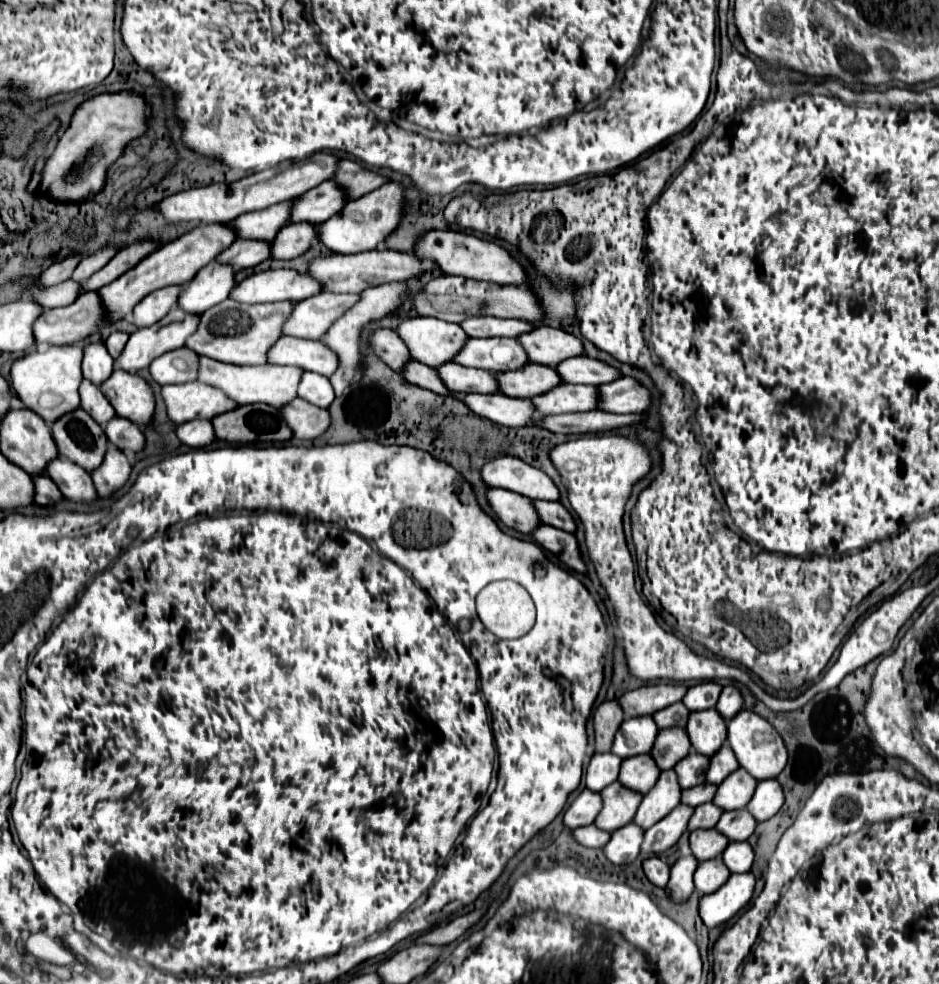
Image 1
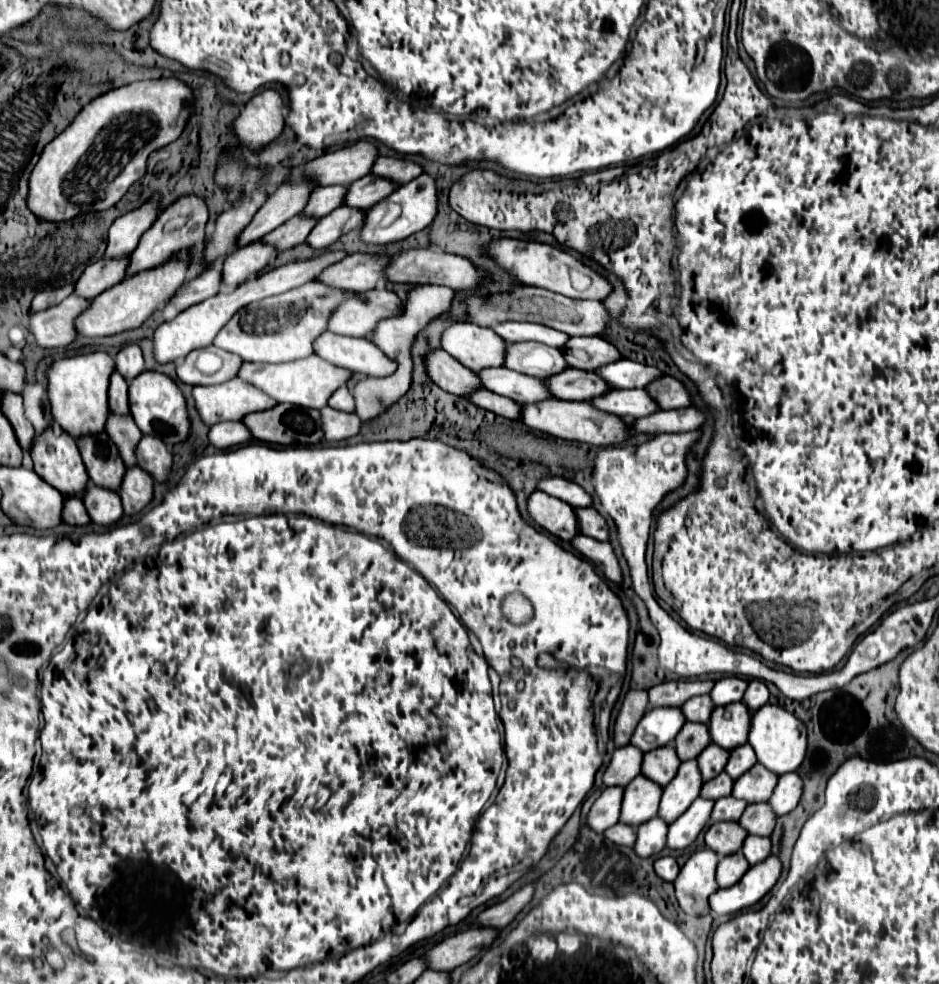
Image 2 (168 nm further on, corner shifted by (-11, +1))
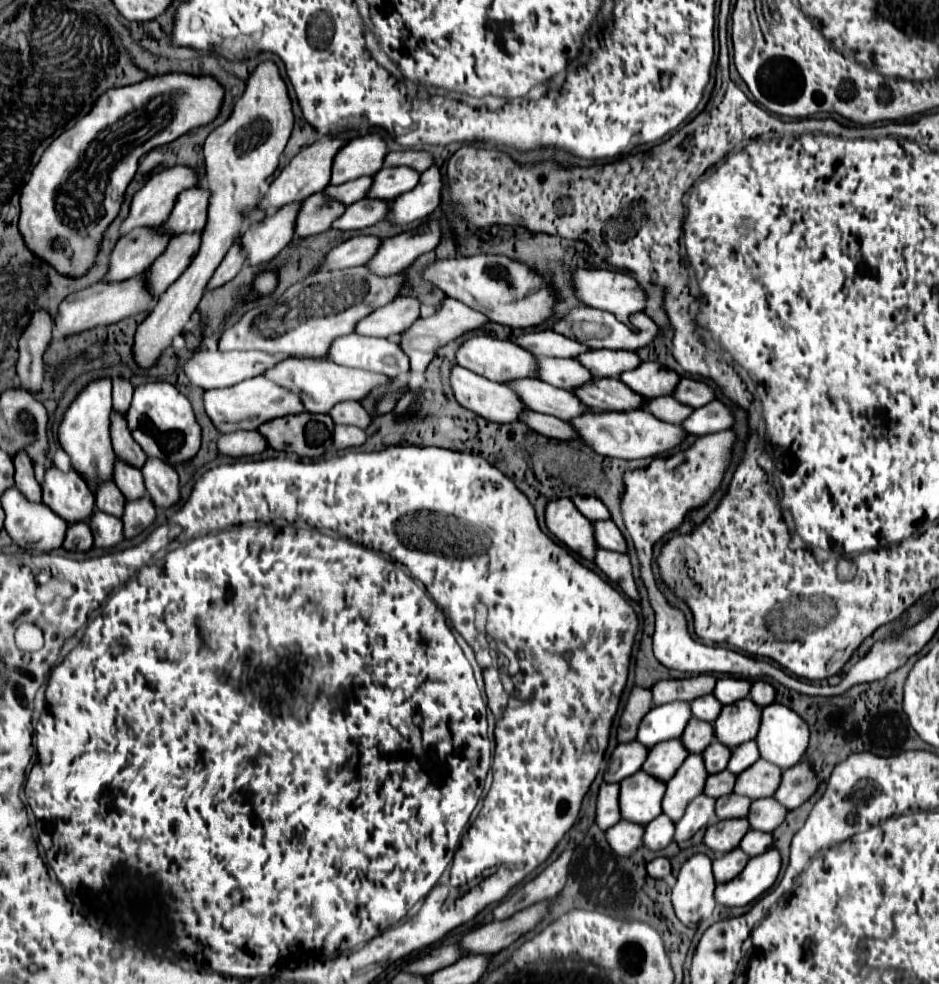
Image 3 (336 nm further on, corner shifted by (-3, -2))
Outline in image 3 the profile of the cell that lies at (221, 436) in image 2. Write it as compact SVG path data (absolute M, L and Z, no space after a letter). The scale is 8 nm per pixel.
M242 430L242 432L232 432L232 434L222 434L218 440L218 450L232 458L262 454L266 448L268 448L268 442L264 442L260 432Z

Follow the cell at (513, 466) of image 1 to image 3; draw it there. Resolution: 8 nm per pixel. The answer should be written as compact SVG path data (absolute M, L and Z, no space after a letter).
M574 496L572 502L574 502L576 508L578 508L586 518L590 518L592 522L610 520L608 508L606 508L598 498L592 498L592 496Z

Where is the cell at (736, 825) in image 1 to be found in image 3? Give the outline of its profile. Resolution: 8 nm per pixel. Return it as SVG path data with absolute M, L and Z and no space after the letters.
M758 798L750 806L748 822L750 828L762 830L762 832L772 832L776 826L780 826L786 818L788 810L776 800L776 798Z

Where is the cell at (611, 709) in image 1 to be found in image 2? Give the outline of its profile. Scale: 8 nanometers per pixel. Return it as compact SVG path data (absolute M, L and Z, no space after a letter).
M628 691L626 693L622 707L618 711L616 723L614 723L614 745L616 747L624 747L630 743L636 723L646 713L646 705L648 705L646 691Z

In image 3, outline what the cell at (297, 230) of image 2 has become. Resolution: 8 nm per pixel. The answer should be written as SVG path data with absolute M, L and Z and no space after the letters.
M324 192L312 194L312 198L304 200L302 210L296 220L296 236L306 238L312 234L320 234L332 226L340 214L344 214L344 206L336 200L330 200Z

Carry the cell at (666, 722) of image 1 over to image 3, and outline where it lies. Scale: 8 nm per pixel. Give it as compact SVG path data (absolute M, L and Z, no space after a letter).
M712 694L704 698L696 698L696 702L692 702L690 706L692 706L694 718L706 720L706 722L714 722L722 710L722 704Z

